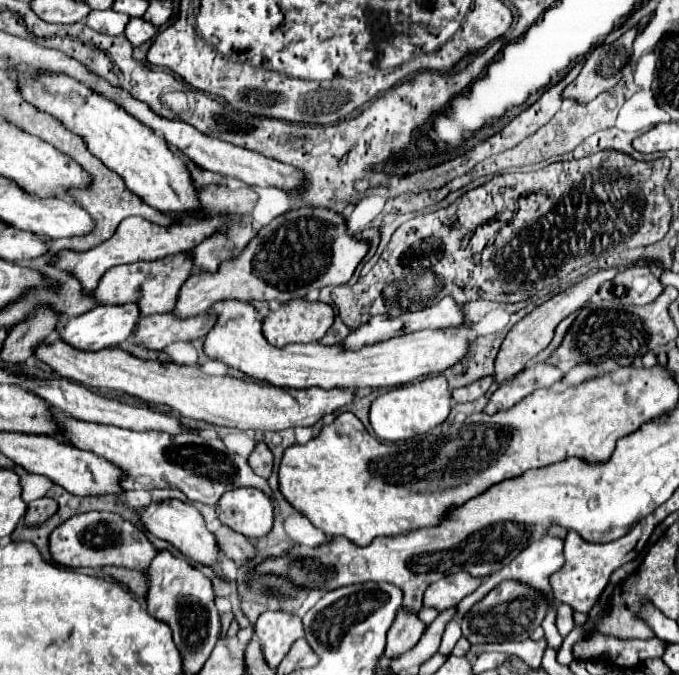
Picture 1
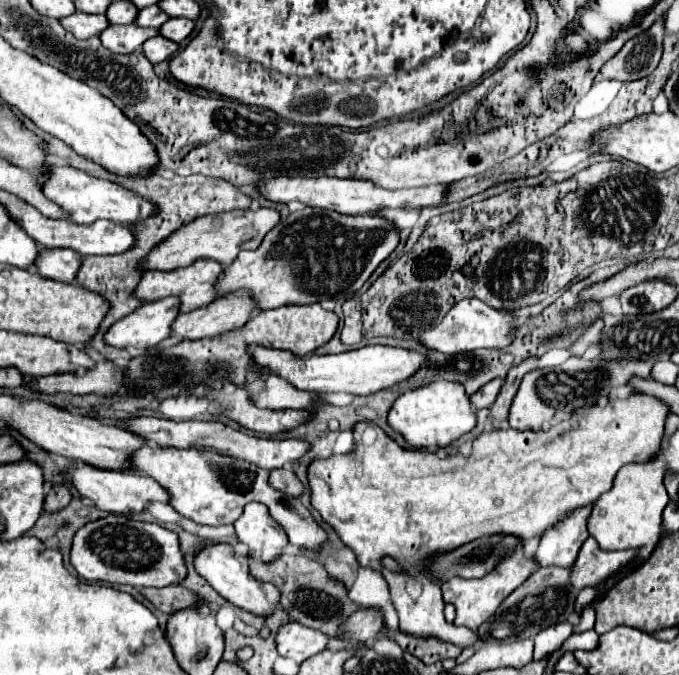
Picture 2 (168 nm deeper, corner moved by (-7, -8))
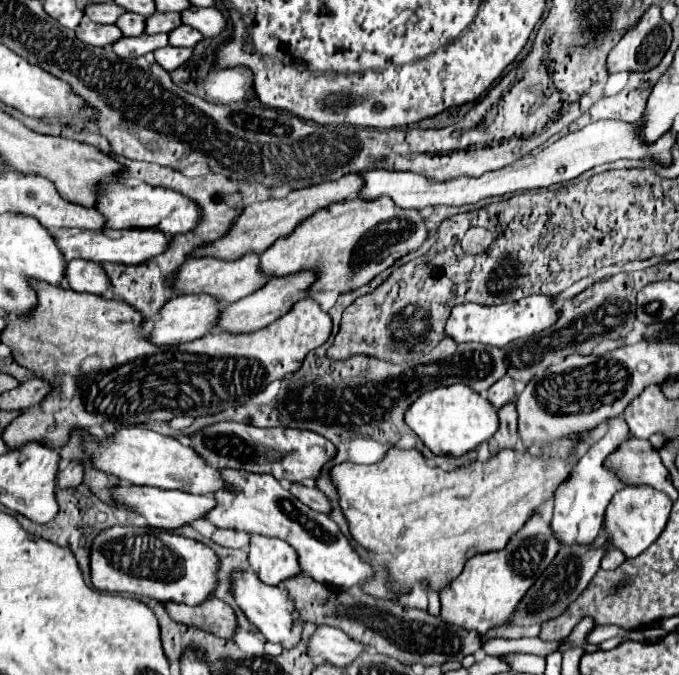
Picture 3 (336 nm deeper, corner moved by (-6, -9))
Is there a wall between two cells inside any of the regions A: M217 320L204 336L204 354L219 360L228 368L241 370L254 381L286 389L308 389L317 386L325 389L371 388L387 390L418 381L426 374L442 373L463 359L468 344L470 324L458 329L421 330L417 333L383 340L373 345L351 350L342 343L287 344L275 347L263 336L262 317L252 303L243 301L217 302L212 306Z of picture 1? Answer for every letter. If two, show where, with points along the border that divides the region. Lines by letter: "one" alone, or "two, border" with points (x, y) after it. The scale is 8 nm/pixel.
A: one

